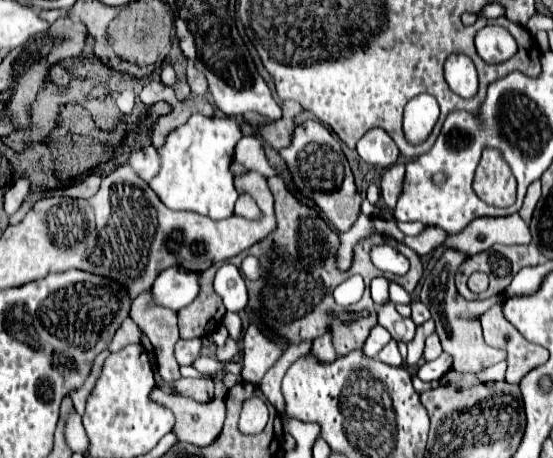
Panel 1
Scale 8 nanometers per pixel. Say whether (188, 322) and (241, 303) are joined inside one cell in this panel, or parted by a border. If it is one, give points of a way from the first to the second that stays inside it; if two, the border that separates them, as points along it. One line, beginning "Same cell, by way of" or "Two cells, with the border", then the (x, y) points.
Two cells, with the border (217, 265), (213, 280), (214, 290), (223, 300), (226, 312)

